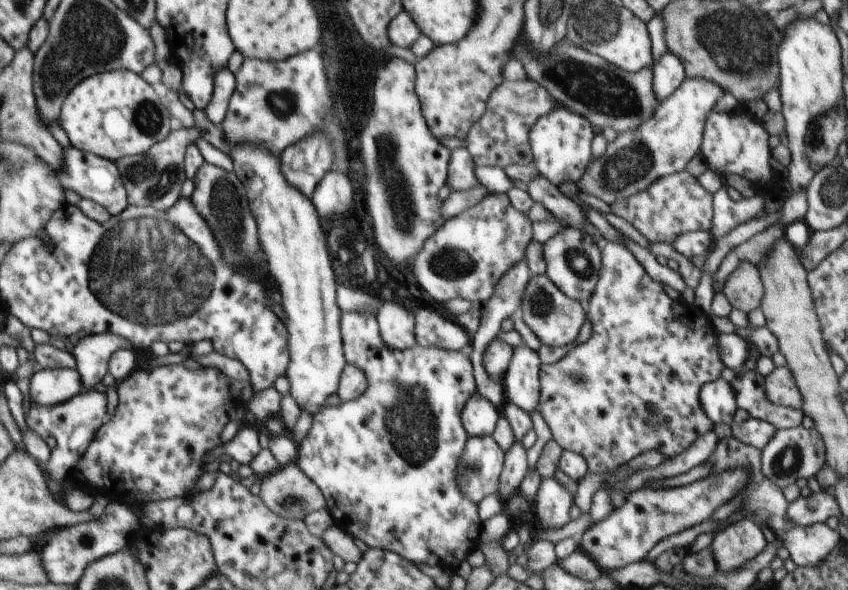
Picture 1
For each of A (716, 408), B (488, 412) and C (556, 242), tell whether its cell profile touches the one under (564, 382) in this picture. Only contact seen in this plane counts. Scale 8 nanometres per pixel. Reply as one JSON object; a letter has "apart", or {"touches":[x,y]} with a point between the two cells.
{"A":{"touches":[700,401]},"B":"apart","C":{"touches":[596,283]}}

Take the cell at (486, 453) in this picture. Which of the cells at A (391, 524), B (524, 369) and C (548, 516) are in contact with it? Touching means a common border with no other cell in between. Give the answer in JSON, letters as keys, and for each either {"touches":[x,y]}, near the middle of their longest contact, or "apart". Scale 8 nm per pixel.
{"A":{"touches":[458,475]},"B":"apart","C":"apart"}

